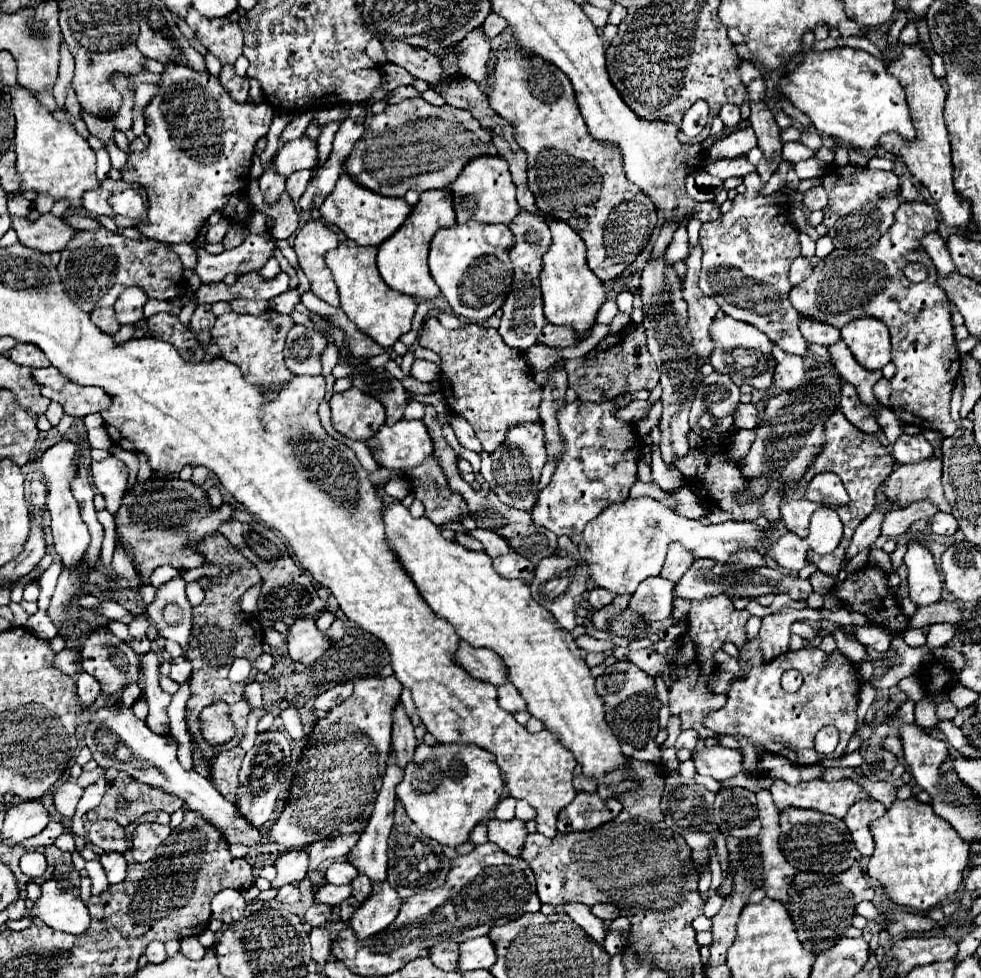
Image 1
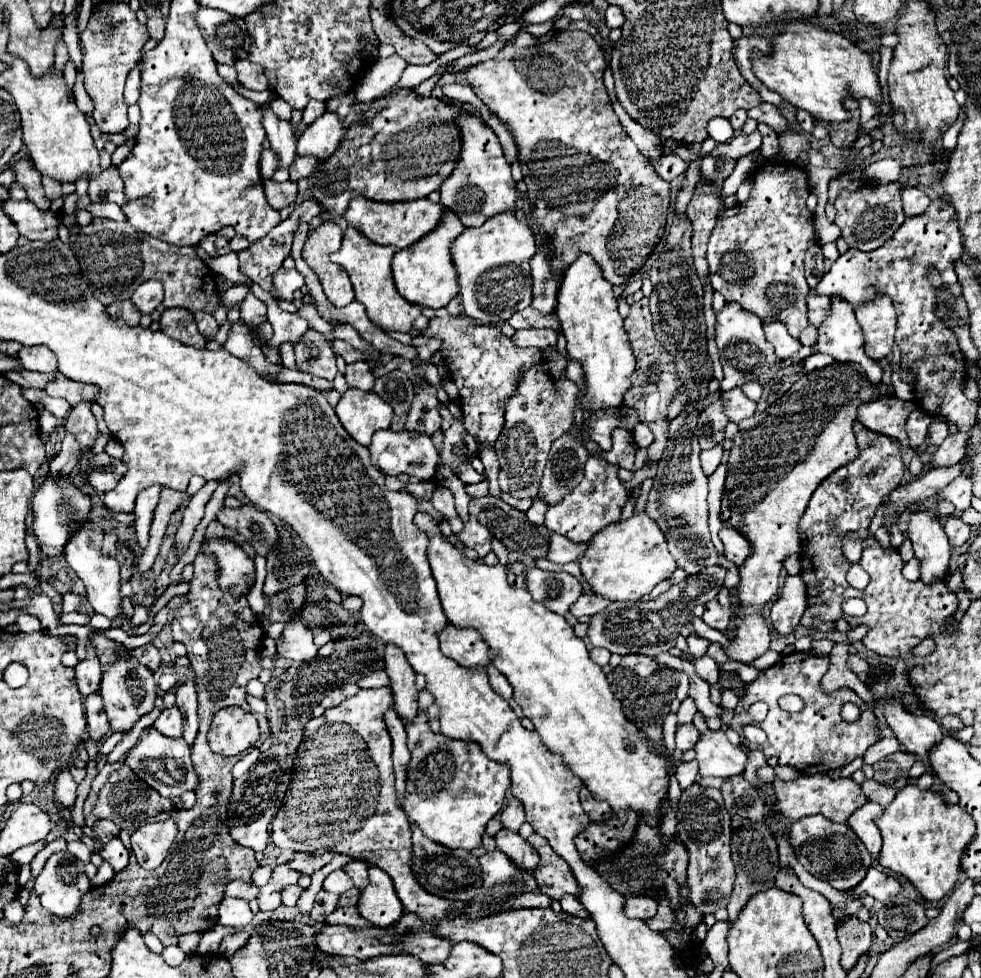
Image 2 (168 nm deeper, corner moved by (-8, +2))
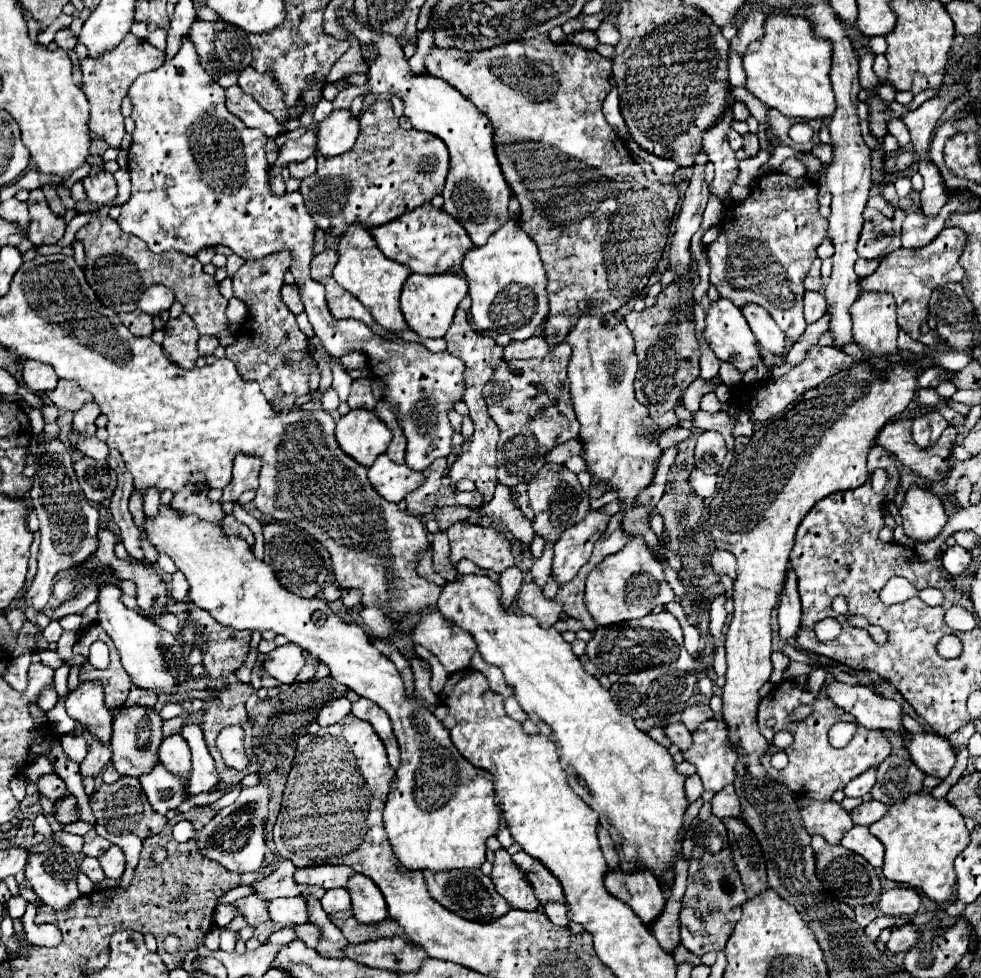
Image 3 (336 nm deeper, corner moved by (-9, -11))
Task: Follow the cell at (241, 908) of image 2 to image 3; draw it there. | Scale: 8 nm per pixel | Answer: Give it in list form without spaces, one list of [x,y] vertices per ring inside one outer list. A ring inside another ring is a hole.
[[[220,928],[220,950],[234,952],[236,936],[238,936],[238,932],[234,932],[232,928]]]

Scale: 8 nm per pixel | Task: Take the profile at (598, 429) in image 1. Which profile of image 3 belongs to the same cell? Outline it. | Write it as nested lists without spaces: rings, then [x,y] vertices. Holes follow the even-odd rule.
[[[590,508],[588,514],[578,524],[570,526],[560,534],[560,538],[554,542],[554,568],[552,568],[558,584],[572,580],[576,572],[586,564],[594,544],[606,530],[608,520],[610,514],[606,514],[602,508],[598,510]]]

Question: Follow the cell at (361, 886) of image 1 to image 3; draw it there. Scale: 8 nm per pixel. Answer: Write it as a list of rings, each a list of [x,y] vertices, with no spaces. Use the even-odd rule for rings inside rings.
[[[310,866],[310,868],[298,868],[294,878],[298,884],[316,884],[322,886],[324,890],[330,888],[346,888],[350,876],[356,874],[348,866]]]

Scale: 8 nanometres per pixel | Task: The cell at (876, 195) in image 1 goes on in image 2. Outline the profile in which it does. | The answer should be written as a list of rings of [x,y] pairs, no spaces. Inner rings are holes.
[[[895,181],[889,185],[867,185],[857,193],[851,193],[851,191],[839,193],[835,201],[835,207],[837,207],[835,223],[843,229],[843,239],[853,249],[861,249],[861,251],[877,249],[885,241],[889,241],[891,235],[903,225],[905,213],[901,207],[901,189],[903,189],[903,183]]]

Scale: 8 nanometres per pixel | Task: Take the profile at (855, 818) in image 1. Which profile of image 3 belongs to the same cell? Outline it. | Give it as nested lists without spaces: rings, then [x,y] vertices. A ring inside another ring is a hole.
[[[854,826],[852,830],[848,830],[840,844],[852,852],[864,856],[876,868],[882,866],[882,862],[884,862],[884,848],[878,842],[878,838],[870,834],[870,830],[866,826]]]

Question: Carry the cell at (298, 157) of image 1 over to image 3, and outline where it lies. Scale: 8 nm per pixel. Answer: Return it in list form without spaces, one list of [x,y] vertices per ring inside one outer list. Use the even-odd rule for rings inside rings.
[[[334,110],[318,128],[316,154],[322,156],[338,156],[348,152],[354,146],[358,136],[358,118],[354,118],[348,110]]]

